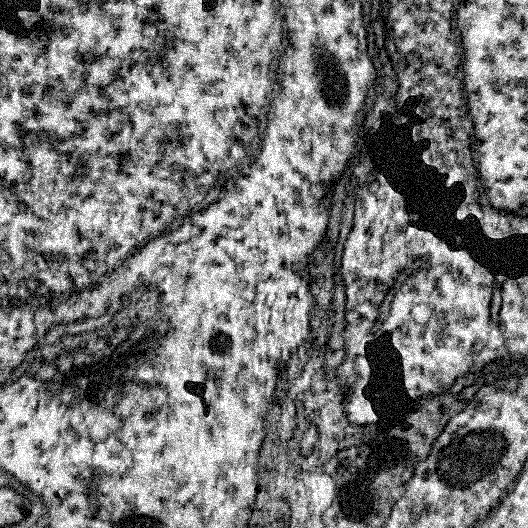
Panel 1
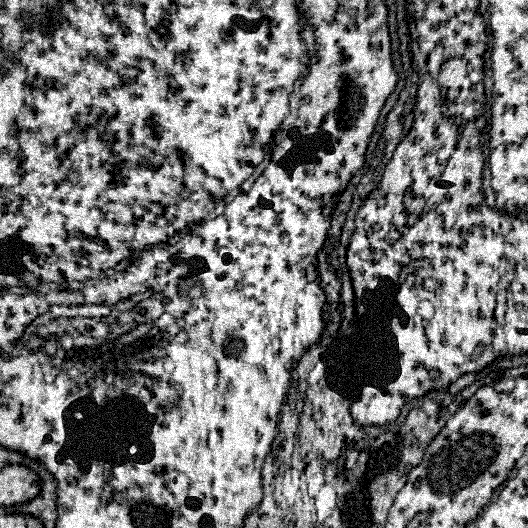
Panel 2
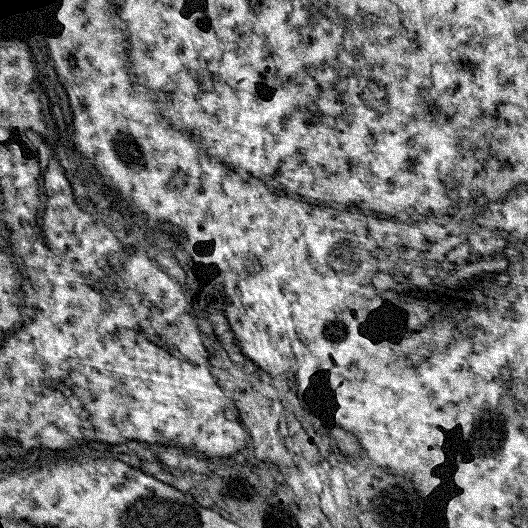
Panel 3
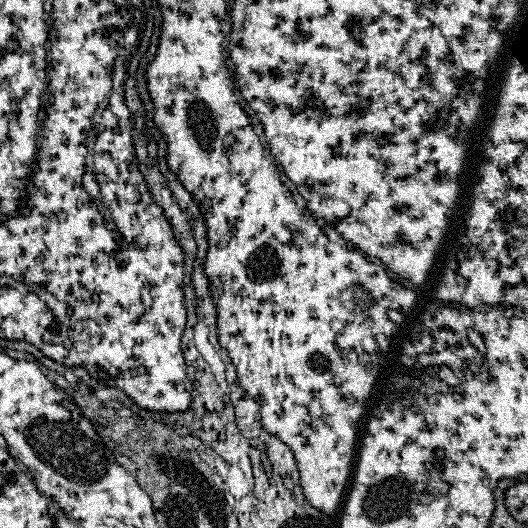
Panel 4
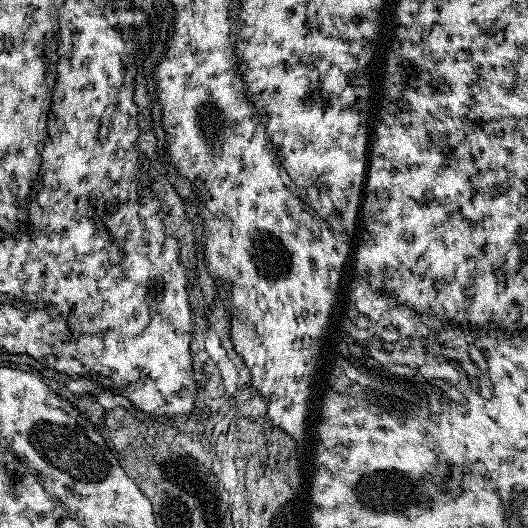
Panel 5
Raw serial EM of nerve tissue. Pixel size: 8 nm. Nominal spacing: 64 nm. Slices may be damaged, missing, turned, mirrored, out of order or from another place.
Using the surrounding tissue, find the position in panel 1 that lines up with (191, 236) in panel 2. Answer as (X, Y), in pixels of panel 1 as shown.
(192, 225)

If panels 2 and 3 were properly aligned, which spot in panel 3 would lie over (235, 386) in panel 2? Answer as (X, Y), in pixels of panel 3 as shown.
(350, 364)

